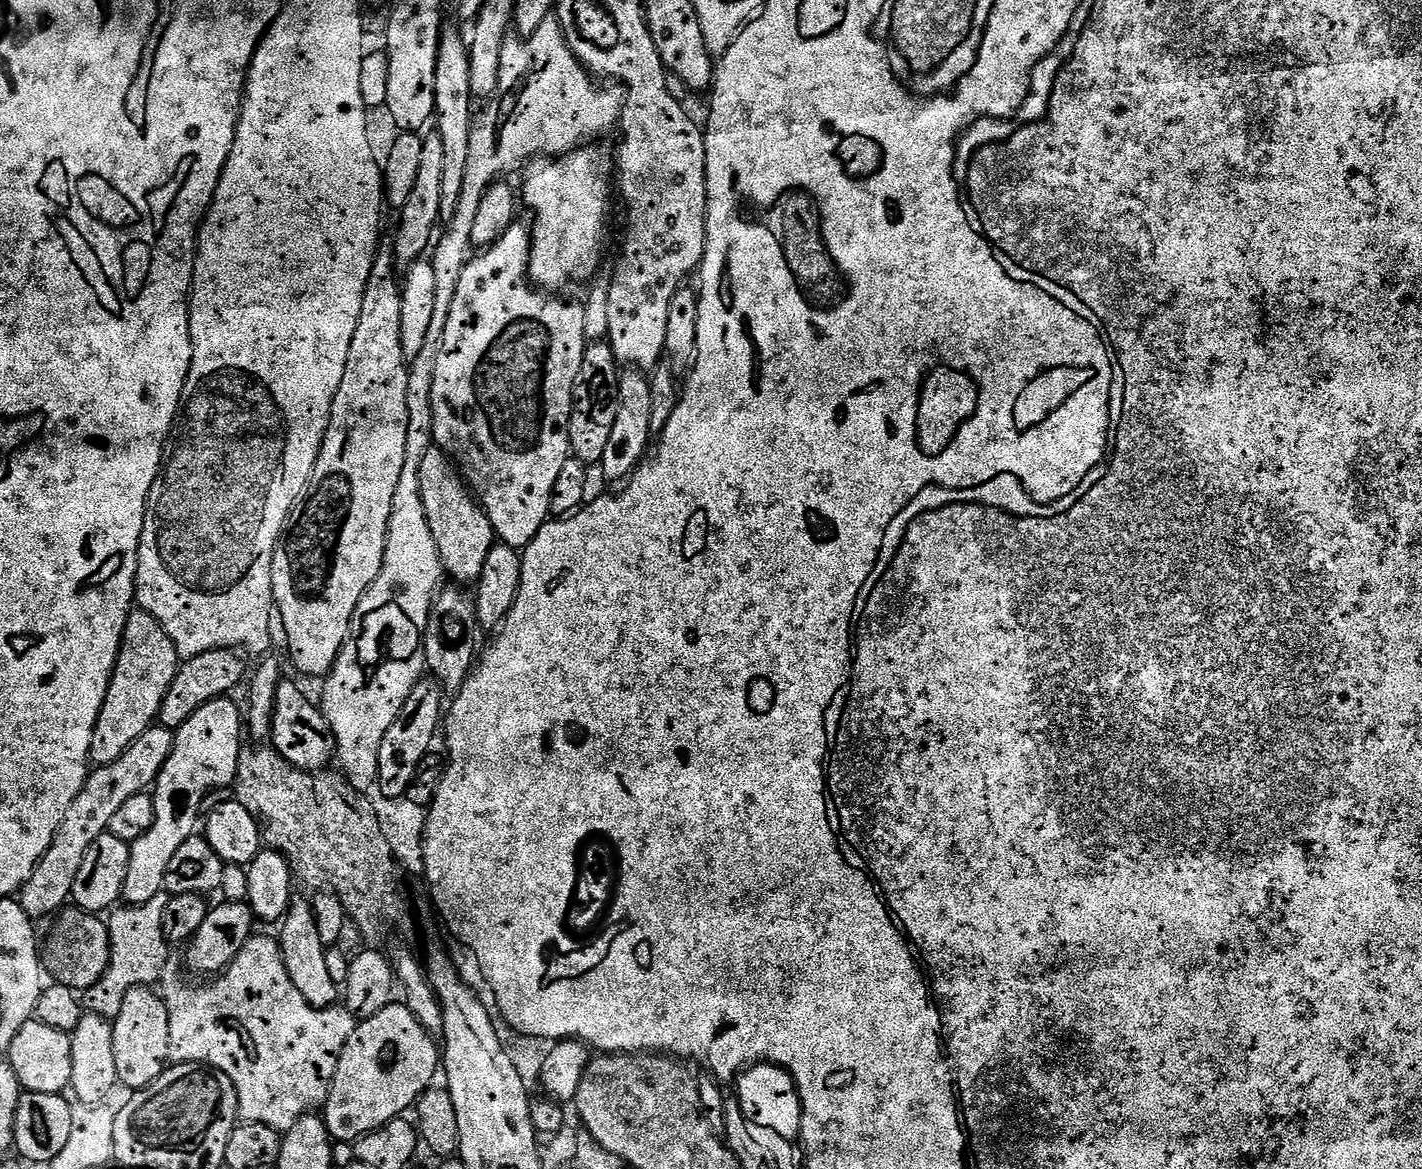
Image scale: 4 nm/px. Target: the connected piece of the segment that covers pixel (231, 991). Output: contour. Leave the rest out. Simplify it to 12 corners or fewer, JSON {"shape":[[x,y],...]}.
{"shape":[[249,935],[201,988],[158,981],[168,1060],[217,1068],[281,1134],[328,1102],[358,1018],[312,1008]]}

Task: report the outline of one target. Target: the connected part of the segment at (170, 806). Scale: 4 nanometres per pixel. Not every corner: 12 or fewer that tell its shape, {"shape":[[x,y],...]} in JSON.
{"shape":[[206,702],[154,785],[154,826],[128,849],[122,900],[150,902],[240,771],[242,708]]}

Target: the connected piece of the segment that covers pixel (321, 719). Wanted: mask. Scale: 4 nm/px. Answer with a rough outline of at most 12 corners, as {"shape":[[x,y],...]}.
{"shape":[[288,678],[274,694],[270,744],[295,768],[334,760],[323,712]]}

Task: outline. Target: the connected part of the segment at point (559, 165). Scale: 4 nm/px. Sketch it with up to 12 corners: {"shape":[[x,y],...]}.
{"shape":[[596,146],[523,169],[528,279],[597,275],[614,160]]}

